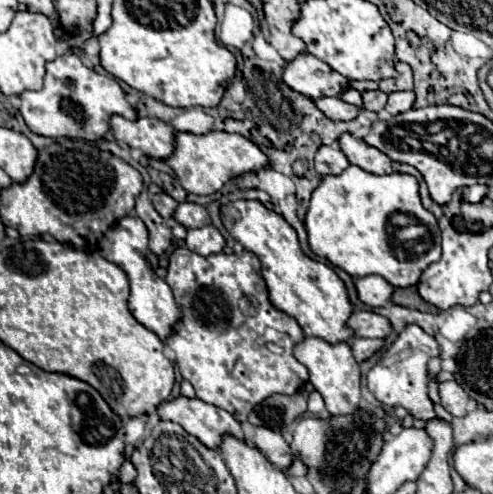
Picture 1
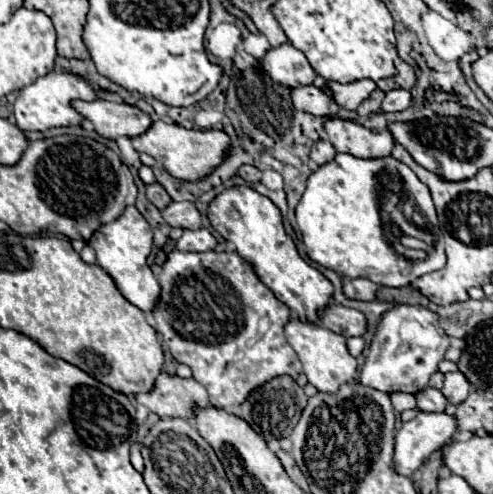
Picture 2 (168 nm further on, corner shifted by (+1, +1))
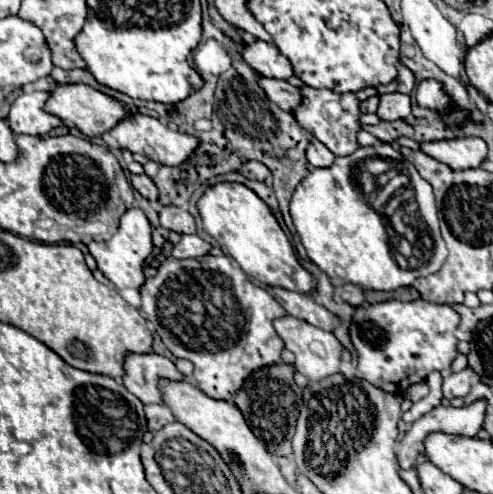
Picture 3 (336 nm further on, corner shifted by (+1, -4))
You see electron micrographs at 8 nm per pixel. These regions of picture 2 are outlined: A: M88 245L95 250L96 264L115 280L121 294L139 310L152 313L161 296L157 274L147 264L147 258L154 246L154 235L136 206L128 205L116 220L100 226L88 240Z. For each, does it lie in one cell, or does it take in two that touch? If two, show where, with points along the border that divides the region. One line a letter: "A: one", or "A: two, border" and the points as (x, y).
A: one

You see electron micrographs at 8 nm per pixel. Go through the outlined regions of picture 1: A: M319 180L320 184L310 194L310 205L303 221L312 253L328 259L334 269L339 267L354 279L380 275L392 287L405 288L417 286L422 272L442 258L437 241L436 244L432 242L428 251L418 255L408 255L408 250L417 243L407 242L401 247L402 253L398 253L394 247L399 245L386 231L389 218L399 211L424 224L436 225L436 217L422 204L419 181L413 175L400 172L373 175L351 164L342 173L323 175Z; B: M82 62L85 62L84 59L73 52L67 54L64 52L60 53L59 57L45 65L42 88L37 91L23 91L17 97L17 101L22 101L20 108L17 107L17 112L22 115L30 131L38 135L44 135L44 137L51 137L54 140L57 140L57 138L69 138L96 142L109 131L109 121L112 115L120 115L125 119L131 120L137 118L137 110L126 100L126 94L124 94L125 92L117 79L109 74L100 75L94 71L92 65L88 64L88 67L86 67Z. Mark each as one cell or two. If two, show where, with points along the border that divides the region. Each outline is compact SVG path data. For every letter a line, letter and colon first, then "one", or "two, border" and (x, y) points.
A: one
B: one

